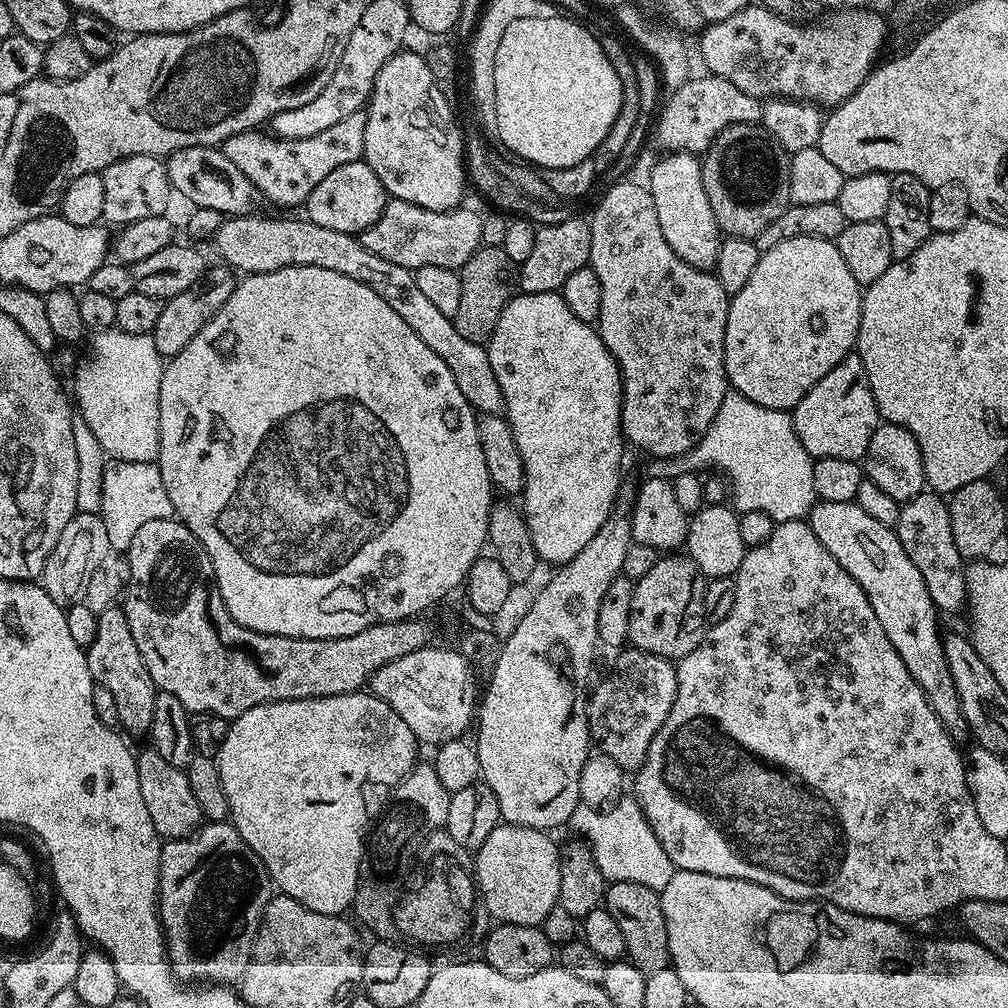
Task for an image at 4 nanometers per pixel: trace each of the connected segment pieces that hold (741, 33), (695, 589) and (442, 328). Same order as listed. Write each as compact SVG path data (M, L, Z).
M749 6L738 10L738 14L730 14L730 18L709 23L704 31L699 33L700 56L704 59L705 66L708 67L705 69L711 75L726 78L726 82L734 82L734 86L738 86L738 90L746 90L746 94L756 97L761 102L767 101L769 98L787 98L801 102L815 102L820 106L825 106L824 104L835 106L842 103L846 98L850 98L850 94L854 94L854 90L858 90L858 86L862 86L862 82L866 82L866 78L871 74L872 69L877 67L878 61L881 59L880 51L884 48L886 20L885 17L883 20L878 13L872 11L844 10L833 15L836 16L833 20L824 20L821 24L808 24L808 22L793 23L791 20L784 20L778 14L761 6Z
M664 554L640 580L632 585L634 599L630 602L630 630L628 639L631 647L641 648L655 656L661 656L673 662L679 662L698 642L706 631L704 618L704 586L706 580L701 576L698 566L687 554Z
M257 214L247 216L230 216L221 222L214 237L216 248L225 265L241 273L273 272L286 266L322 266L322 270L338 270L338 274L346 274L354 278L354 282L362 282L394 310L394 314L402 317L402 322L450 366L450 374L454 374L454 382L458 382L458 390L462 390L462 398L470 402L477 413L504 411L502 388L498 386L498 378L494 378L494 370L490 367L487 347L483 344L469 342L462 338L452 325L452 317L442 314L418 291L418 282L413 269L394 266L394 262L386 262L386 258L378 258L378 254L370 254L366 246L362 246L359 238L350 234L342 234L342 230L329 230L326 226L318 226L307 218L300 220L274 220L270 216Z

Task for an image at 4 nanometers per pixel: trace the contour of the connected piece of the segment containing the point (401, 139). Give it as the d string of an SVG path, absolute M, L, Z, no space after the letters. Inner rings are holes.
M401 50L396 52L386 62L386 66L382 66L382 70L378 70L378 78L372 87L372 95L368 97L366 105L366 138L364 139L364 155L362 157L364 163L370 165L374 170L374 174L378 174L378 178L382 182L385 192L389 197L397 200L405 200L406 202L414 202L414 206L422 206L426 210L438 210L439 212L451 212L452 209L461 207L462 201L466 195L466 169L464 166L464 137L462 135L461 125L458 123L455 115L451 116L449 109L446 107L445 97L439 88L432 82L430 74L430 66L427 59L423 55L420 56L416 52L408 52L409 50Z

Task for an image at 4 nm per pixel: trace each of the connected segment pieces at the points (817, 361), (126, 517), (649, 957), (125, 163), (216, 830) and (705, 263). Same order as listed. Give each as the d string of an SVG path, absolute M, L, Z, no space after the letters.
M807 236L763 249L754 274L728 302L724 365L731 391L770 410L788 412L796 408L808 391L855 349L861 299L862 286L850 274L833 241Z
M109 461L103 472L101 513L106 526L107 542L113 550L126 552L139 527L147 522L171 519L175 512L166 494L159 465L150 463L122 463Z
M611 882L605 887L603 907L614 914L614 922L622 929L626 941L626 956L645 976L654 974L670 964L670 946L666 938L666 914L662 914L662 902L657 889L642 886L642 882Z
M138 154L115 160L104 168L100 177L103 187L102 220L105 225L123 226L139 222L141 218L163 216L169 211L168 203L174 200L172 183L168 181L168 165L159 156Z
M208 822L196 829L190 836L180 840L164 840L160 850L160 890L158 893L158 911L160 914L160 927L164 929L164 943L166 945L166 959L172 963L172 971L184 982L203 982L204 984L223 984L232 986L244 975L246 966L252 961L252 947L256 941L256 932L260 928L260 919L264 917L264 908L274 895L272 879L268 877L266 866L246 846L242 834L231 822Z
M678 151L661 157L652 168L650 191L654 210L658 210L658 226L662 226L662 235L682 262L695 268L715 269L722 233L703 186L701 161L691 152Z

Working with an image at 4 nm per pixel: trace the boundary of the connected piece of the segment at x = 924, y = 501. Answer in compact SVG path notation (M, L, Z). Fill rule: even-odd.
M925 490L914 499L903 501L894 531L898 542L902 542L902 550L910 554L910 562L918 566L918 574L922 574L922 582L926 582L926 590L930 590L930 598L937 609L941 613L963 609L968 598L966 561L960 555L958 546L954 546L954 530L950 530L945 497Z

